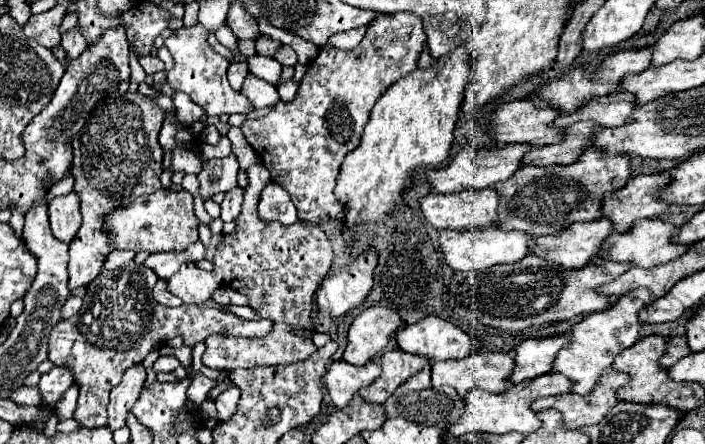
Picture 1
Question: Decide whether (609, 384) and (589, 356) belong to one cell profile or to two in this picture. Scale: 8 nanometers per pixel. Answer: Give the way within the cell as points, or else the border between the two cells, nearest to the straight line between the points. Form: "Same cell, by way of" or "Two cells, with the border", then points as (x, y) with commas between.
Two cells, with the border (571, 392), (582, 395), (591, 393), (595, 389), (595, 386), (599, 383), (600, 377), (603, 375), (603, 372), (606, 372), (609, 368), (613, 367)

